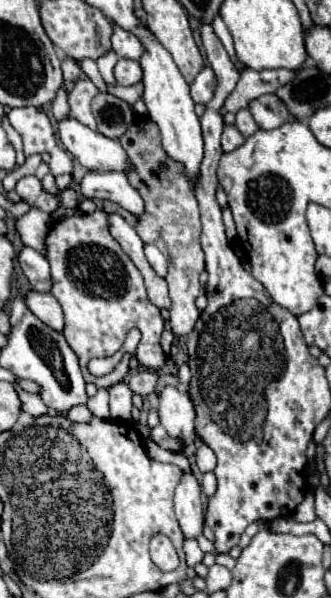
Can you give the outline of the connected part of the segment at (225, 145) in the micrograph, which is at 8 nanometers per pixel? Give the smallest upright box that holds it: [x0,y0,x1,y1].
[222,125,244,151]

